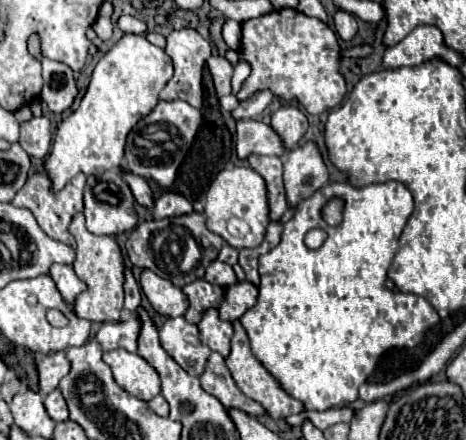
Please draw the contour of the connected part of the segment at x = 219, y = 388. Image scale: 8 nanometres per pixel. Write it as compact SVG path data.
M220 353L210 355L206 371L200 375L200 383L202 383L202 389L206 393L214 395L226 409L236 407L236 409L246 411L248 415L254 415L254 417L260 417L266 413L260 403L252 401L250 397L246 397L238 389L238 385L234 383L234 379L224 363L224 357Z

